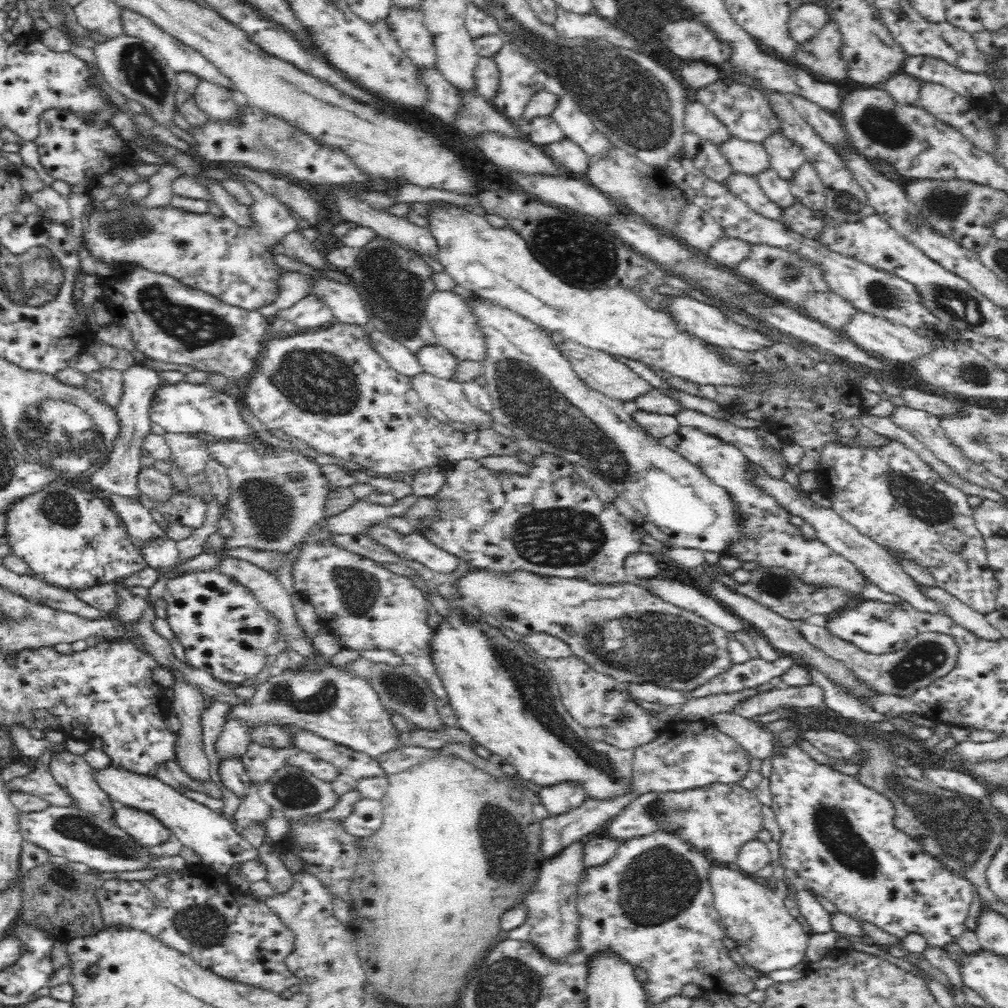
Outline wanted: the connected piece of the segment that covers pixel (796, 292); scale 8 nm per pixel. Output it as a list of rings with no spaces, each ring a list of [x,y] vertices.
[[[764,243],[750,244],[747,255],[736,265],[736,272],[778,300],[800,306],[800,310],[803,309],[806,293],[829,290],[817,264],[788,250]]]

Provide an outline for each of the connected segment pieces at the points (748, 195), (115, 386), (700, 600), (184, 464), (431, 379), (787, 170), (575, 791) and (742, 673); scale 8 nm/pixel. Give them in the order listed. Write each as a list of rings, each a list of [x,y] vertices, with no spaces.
[[[735,172],[725,181],[725,184],[741,201],[746,202],[758,214],[770,220],[782,221],[784,208],[764,194],[756,177]]]
[[[102,370],[86,375],[86,391],[90,391],[94,397],[116,409],[123,395],[123,374],[116,370]]]
[[[649,580],[648,590],[654,590],[658,598],[684,610],[693,612],[711,623],[718,624],[728,634],[741,632],[747,623],[732,612],[724,610],[712,596],[706,596],[692,585],[680,584],[674,580]]]
[[[165,433],[163,438],[171,449],[174,466],[184,478],[205,471],[207,462],[211,460],[208,442],[198,438],[197,433]]]
[[[420,372],[414,378],[409,378],[409,384],[420,396],[423,405],[446,410],[449,418],[454,421],[463,422],[468,426],[482,426],[494,420],[490,413],[478,410],[467,399],[462,383]]]
[[[774,134],[762,142],[770,159],[770,166],[784,180],[792,181],[806,157],[784,134]]]
[[[574,783],[542,787],[537,796],[540,797],[540,805],[551,817],[566,814],[581,806],[587,799],[584,791]]]
[[[791,655],[781,656],[776,662],[766,662],[759,657],[733,665],[722,674],[716,675],[706,684],[687,691],[688,698],[700,698],[709,694],[736,692],[745,688],[755,688],[769,683],[775,676],[781,677],[789,668],[797,664]]]

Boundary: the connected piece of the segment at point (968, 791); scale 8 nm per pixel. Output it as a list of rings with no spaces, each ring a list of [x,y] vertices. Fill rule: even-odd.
[[[943,766],[941,768],[922,768],[921,773],[925,781],[932,783],[935,787],[946,790],[954,790],[966,796],[972,796],[979,801],[990,794],[991,789],[979,782],[972,775],[962,772],[954,766]]]

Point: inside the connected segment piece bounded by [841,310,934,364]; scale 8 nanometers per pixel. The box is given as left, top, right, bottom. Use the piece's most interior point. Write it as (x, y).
(875, 334)

